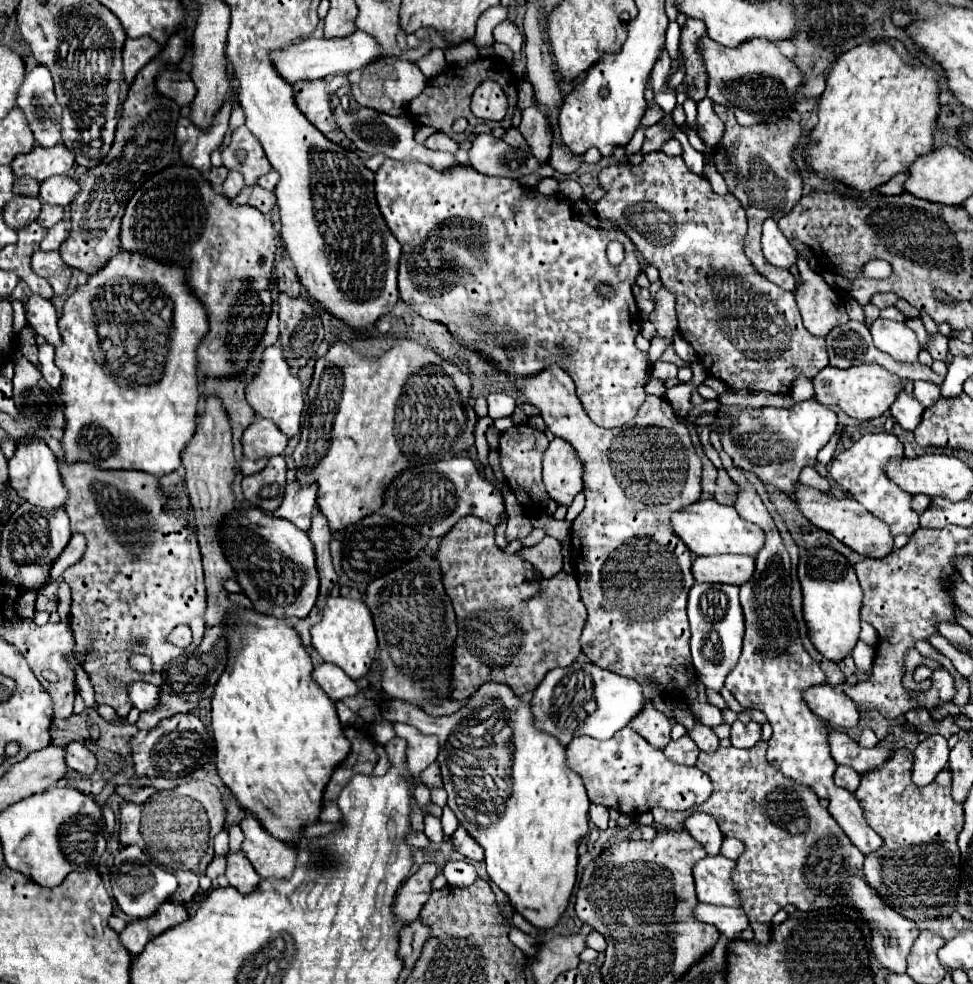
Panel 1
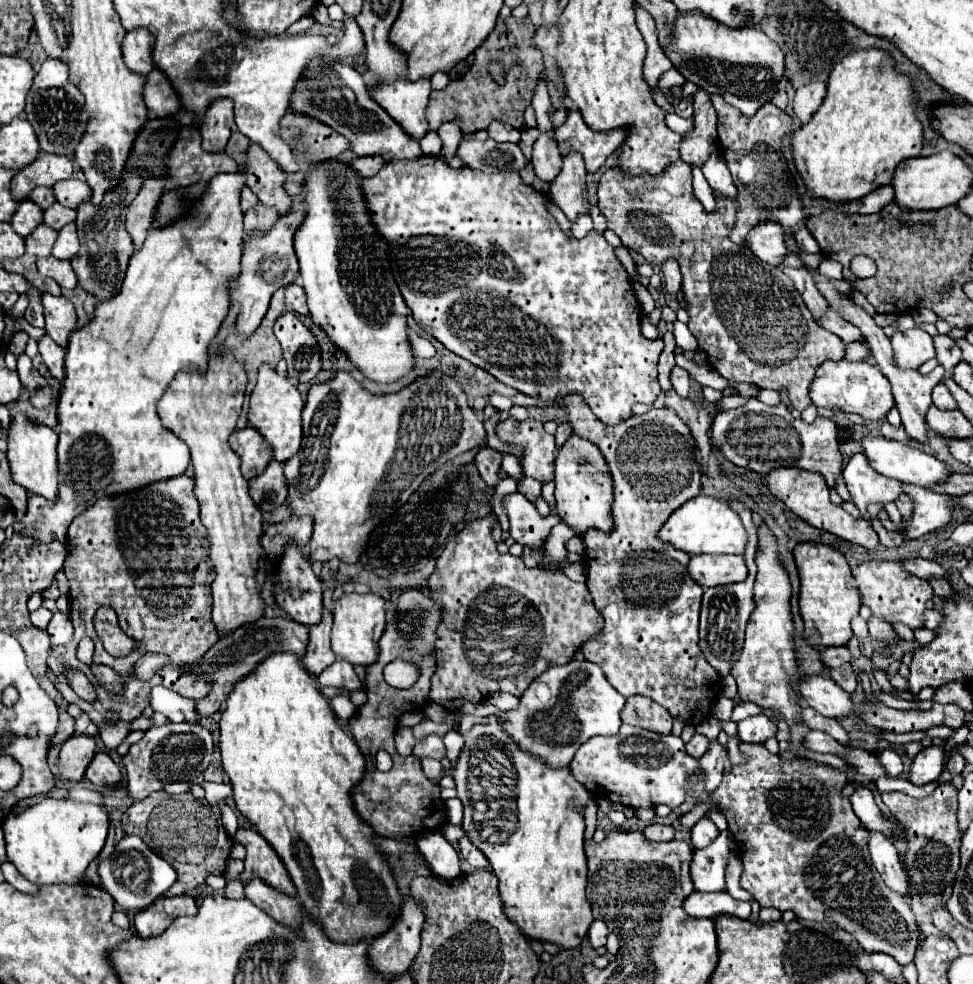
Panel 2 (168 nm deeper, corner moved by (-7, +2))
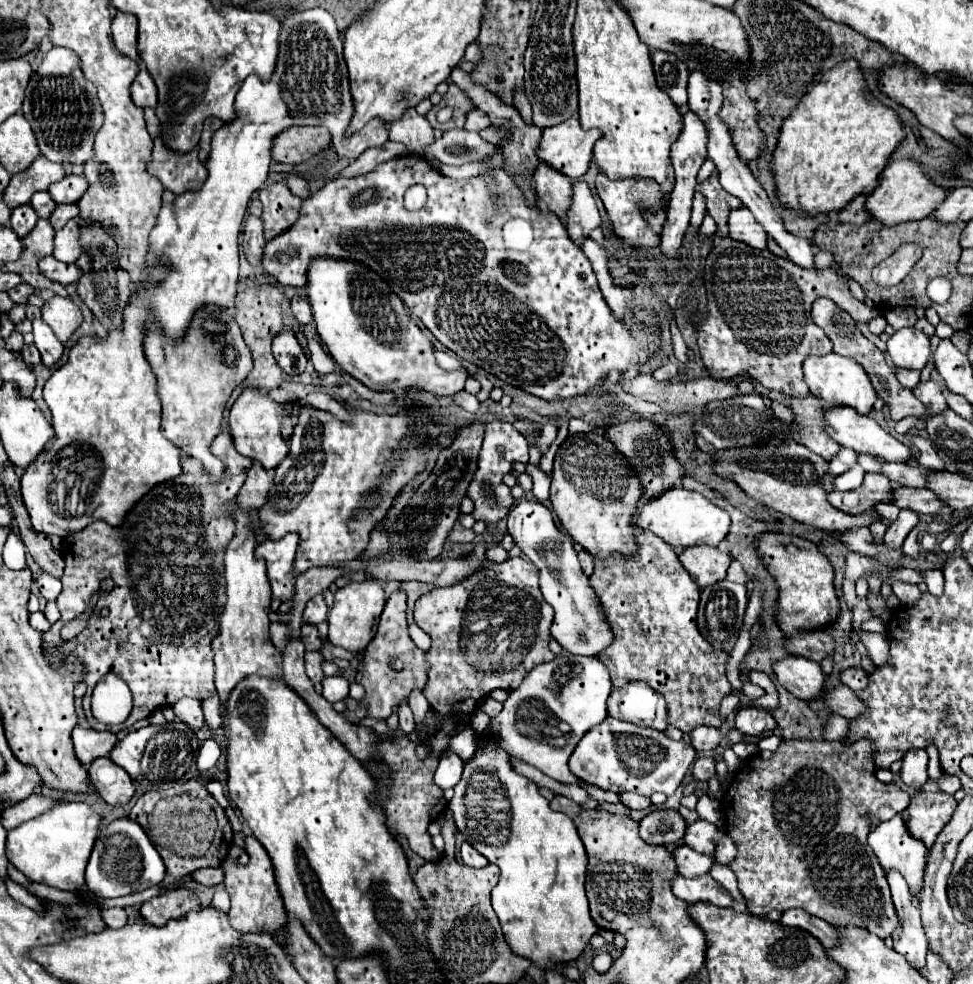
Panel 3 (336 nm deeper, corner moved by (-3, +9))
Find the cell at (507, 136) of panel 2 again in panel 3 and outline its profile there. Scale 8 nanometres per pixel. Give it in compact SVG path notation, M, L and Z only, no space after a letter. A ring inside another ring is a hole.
M473 109L469 115L467 115L467 123L465 123L465 129L469 131L481 131L481 129L487 129L491 125L489 117L479 111L479 109Z

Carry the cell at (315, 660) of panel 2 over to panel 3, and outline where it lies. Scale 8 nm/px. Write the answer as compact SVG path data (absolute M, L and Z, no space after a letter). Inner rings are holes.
M307 651L307 653L305 653L305 671L307 671L307 677L309 677L315 685L321 685L321 681L323 681L321 665L323 665L325 661L327 661L327 659L323 657L321 651Z

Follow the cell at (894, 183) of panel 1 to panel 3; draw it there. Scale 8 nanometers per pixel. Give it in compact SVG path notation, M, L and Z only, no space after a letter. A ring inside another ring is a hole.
M867 195L855 197L845 209L839 211L837 219L843 223L865 223L871 217L871 213L867 213L867 209L865 209L865 199L867 199Z

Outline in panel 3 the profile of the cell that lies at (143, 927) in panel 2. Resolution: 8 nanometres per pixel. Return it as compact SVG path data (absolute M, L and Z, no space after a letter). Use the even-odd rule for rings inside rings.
M179 887L169 889L159 897L153 897L141 905L141 917L149 925L163 927L171 917L177 919L187 911L197 911L201 907L197 895L191 889Z

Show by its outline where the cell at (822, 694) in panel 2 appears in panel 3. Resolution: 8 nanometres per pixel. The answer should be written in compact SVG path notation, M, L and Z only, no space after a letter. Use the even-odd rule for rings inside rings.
M793 655L777 661L773 665L773 671L779 683L799 699L805 699L805 701L819 699L827 689L825 685L827 677L821 665L811 659L801 659Z

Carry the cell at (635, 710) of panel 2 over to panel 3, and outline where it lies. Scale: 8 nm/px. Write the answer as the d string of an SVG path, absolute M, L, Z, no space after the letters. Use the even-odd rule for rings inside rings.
M631 681L621 689L613 689L607 699L607 711L611 717L621 721L659 731L667 729L667 701L663 695L647 687L647 683Z

